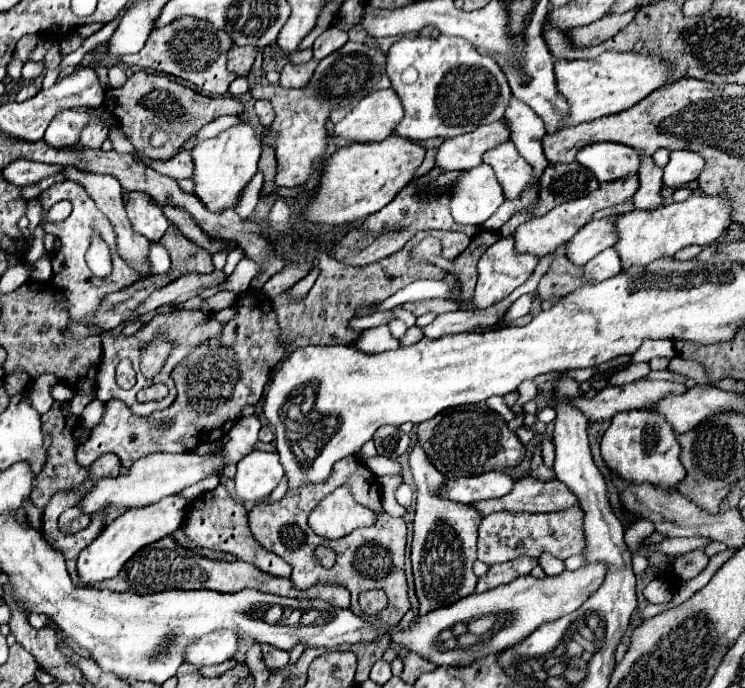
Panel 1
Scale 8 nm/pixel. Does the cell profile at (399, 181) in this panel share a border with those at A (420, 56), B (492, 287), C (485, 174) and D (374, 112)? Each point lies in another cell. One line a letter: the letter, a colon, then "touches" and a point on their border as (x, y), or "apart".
A: touches (405, 137)
B: apart
C: apart
D: touches (372, 140)

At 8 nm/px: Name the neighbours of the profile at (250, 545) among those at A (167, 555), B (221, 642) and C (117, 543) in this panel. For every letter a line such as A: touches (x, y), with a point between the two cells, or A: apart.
A: touches (261, 570)
B: apart
C: touches (186, 512)

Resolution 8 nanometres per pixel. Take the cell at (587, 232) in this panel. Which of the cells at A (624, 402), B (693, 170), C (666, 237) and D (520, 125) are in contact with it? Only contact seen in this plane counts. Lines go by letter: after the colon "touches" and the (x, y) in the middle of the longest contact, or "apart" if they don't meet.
A: apart
B: apart
C: touches (617, 230)
D: apart

